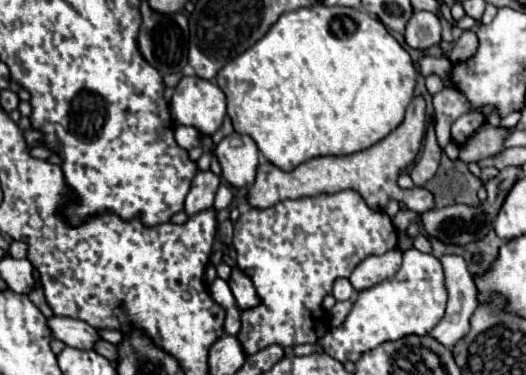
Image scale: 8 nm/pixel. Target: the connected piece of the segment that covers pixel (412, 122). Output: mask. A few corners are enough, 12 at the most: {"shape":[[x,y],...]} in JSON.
{"shape":[[425,100],[381,142],[279,170],[261,160],[251,208],[285,198],[359,192],[375,210],[401,190],[417,156]]}

